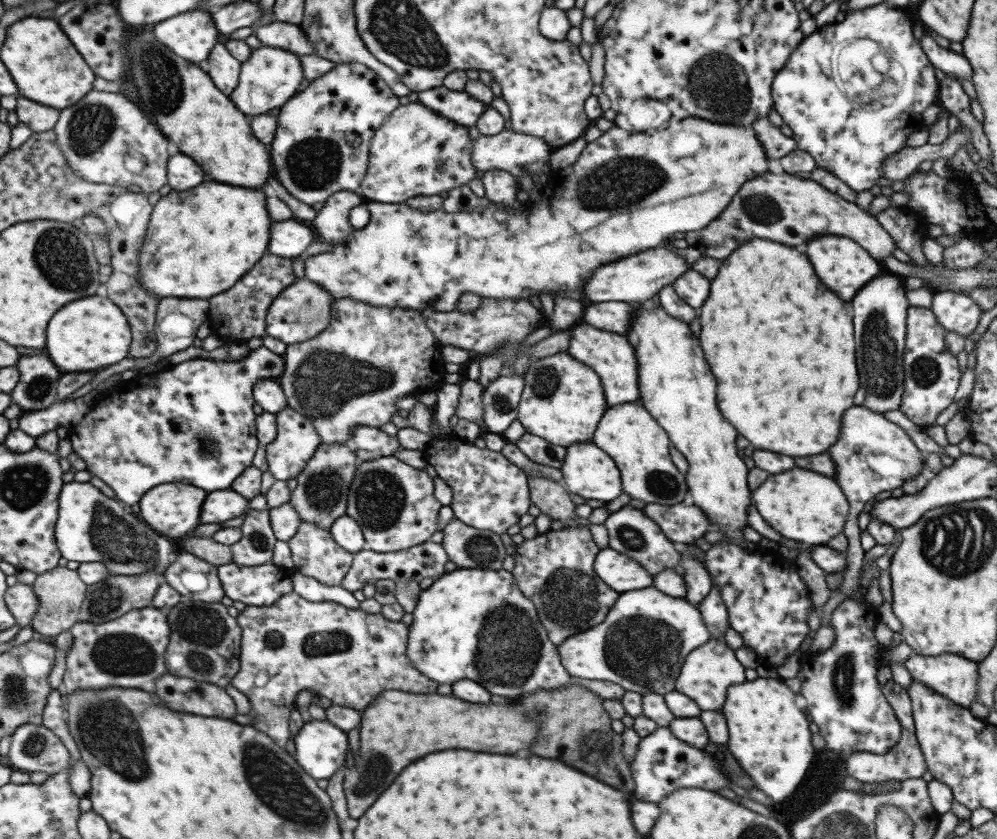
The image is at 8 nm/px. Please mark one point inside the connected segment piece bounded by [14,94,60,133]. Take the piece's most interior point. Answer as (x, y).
(38, 118)

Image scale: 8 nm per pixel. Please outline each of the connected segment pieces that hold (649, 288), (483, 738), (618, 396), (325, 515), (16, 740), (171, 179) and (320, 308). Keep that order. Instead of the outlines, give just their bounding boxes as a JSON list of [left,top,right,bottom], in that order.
[[583,248,687,304],[343,691,537,818],[569,324,639,406],[289,443,359,529],[7,724,69,775],[166,154,203,191],[264,277,333,345]]

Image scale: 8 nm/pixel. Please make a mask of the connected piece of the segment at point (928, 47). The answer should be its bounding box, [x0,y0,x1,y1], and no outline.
[918,34,972,80]

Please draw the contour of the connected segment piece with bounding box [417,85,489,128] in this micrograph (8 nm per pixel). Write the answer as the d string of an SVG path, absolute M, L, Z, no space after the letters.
M443 85L427 92L418 92L417 96L417 102L423 104L423 107L465 128L474 126L479 116L489 108L489 104L479 102L464 90L463 92L454 91L443 88Z

